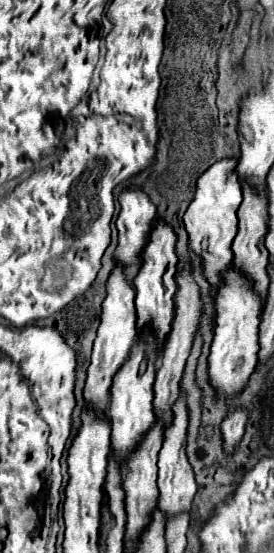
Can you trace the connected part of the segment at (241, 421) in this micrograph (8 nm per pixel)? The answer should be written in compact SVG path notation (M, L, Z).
M236 407L224 421L222 421L222 447L226 451L226 455L236 453L236 447L240 443L240 439L244 437L244 427L246 427L246 411Z

